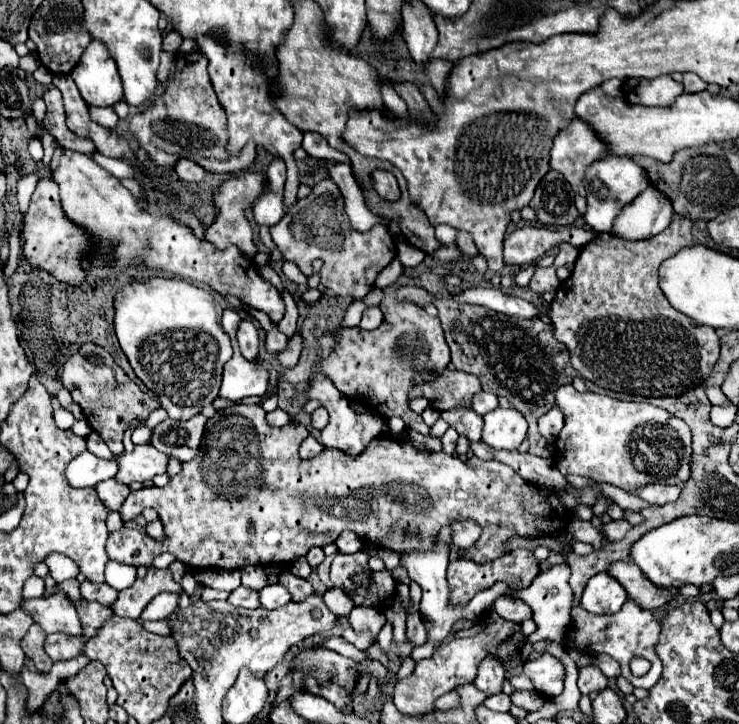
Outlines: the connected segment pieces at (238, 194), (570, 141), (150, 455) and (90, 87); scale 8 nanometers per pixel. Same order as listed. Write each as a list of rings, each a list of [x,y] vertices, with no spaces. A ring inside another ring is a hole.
[[[243,173],[239,177],[225,181],[215,189],[213,205],[217,209],[217,217],[207,229],[207,241],[211,241],[215,249],[227,249],[227,245],[235,245],[245,257],[255,257],[257,245],[253,243],[253,233],[245,217],[245,209],[249,209],[263,195],[263,189],[265,189],[265,177],[261,173]]]
[[[573,119],[567,129],[559,131],[551,149],[551,169],[565,175],[575,191],[575,207],[581,217],[585,213],[585,187],[583,175],[587,165],[607,155],[607,145],[597,133],[581,119]]]
[[[137,445],[131,453],[123,453],[119,457],[113,457],[119,463],[119,473],[115,475],[117,481],[129,485],[133,481],[147,481],[153,479],[159,473],[167,471],[169,457],[165,453],[159,453],[153,445]]]
[[[99,41],[89,43],[81,61],[71,71],[71,77],[87,105],[109,107],[123,99],[121,77],[115,69],[115,61]]]

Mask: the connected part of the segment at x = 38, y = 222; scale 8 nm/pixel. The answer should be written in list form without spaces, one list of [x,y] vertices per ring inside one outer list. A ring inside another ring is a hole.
[[[39,179],[29,209],[23,215],[19,235],[23,241],[23,257],[31,267],[39,267],[67,285],[81,285],[85,281],[87,269],[83,267],[83,263],[91,261],[91,237],[87,237],[83,229],[75,229],[75,225],[67,221],[53,179]]]

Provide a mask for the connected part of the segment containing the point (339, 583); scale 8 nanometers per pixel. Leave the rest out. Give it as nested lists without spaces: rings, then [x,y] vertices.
[[[357,551],[351,555],[345,553],[337,553],[331,565],[331,581],[333,587],[343,589],[345,593],[349,593],[355,601],[355,605],[367,605],[367,607],[379,607],[385,603],[387,597],[393,597],[393,589],[395,589],[395,579],[391,577],[391,573],[387,571],[371,571],[369,565],[369,555],[365,551]]]

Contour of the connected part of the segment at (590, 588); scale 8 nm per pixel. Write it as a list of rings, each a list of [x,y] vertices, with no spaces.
[[[597,573],[587,583],[581,607],[591,613],[615,613],[627,601],[627,593],[619,581],[615,581],[609,573]]]

